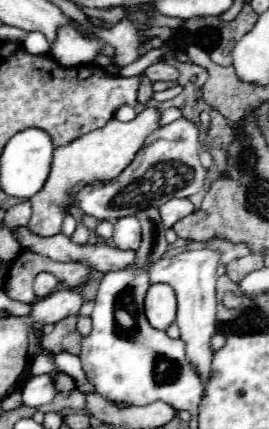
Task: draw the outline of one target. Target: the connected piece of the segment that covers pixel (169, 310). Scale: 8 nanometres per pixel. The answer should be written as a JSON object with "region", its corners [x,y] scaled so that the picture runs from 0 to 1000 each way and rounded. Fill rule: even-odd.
{"region":[[[565,662],[543,685],[543,741],[580,769],[617,769],[654,746],[654,685],[625,662]]]}

